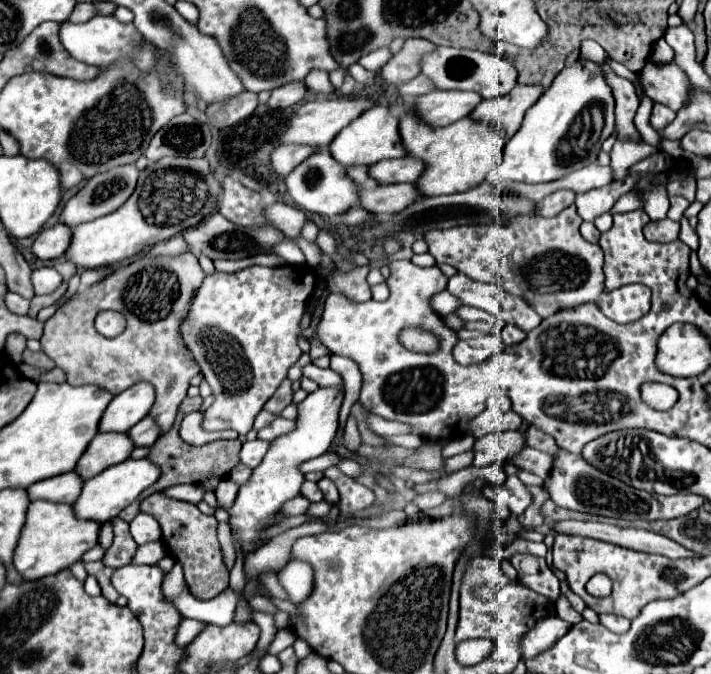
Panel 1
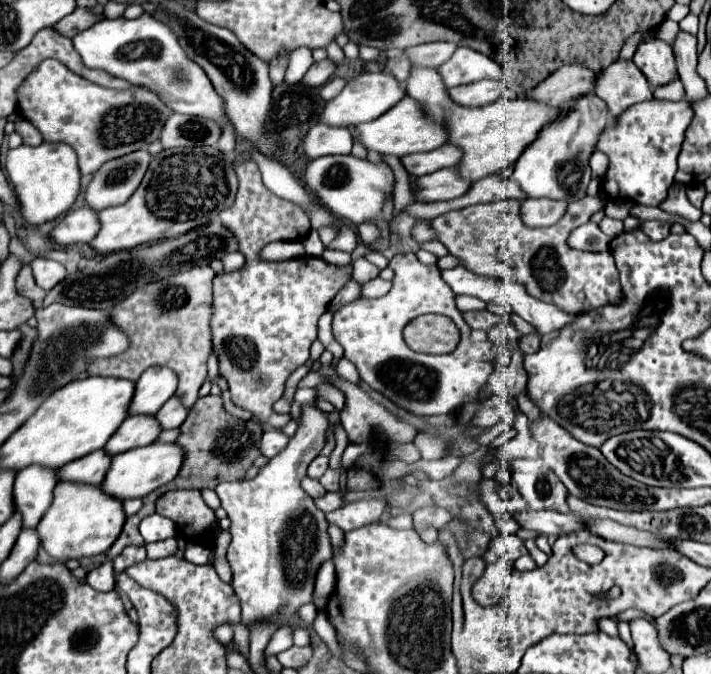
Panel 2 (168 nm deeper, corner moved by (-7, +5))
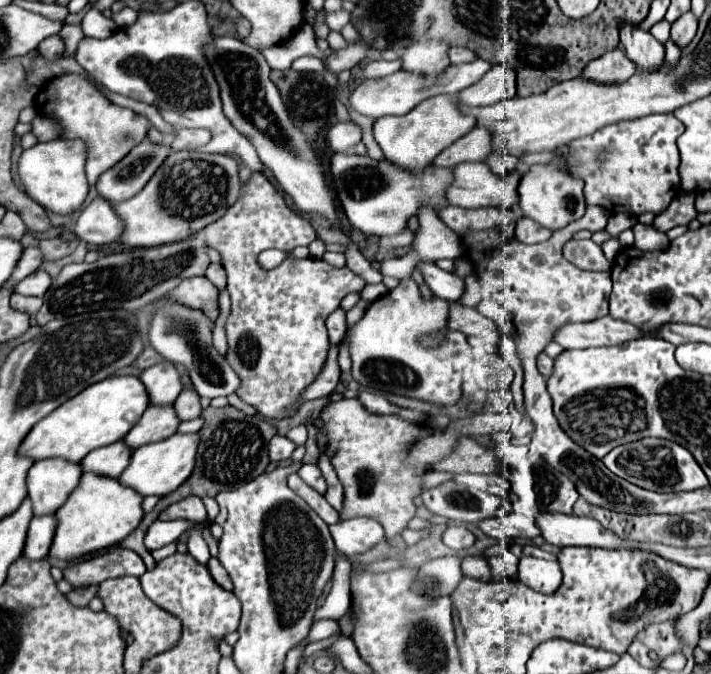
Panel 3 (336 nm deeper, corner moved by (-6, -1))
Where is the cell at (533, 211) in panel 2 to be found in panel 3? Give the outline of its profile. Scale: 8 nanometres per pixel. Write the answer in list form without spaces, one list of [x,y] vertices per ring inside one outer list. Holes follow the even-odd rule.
[[[518,219],[516,229],[514,229],[514,237],[526,245],[542,243],[542,241],[550,239],[550,235],[552,235],[552,231],[546,231],[546,227],[542,227],[540,223],[534,223],[532,219]]]

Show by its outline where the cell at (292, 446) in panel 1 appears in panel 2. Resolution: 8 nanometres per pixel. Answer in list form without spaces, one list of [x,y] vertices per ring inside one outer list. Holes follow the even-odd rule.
[[[317,401],[305,403],[301,407],[297,433],[281,453],[271,457],[251,481],[219,483],[215,489],[221,507],[231,519],[227,561],[233,569],[231,585],[241,599],[241,621],[245,625],[259,619],[285,625],[303,603],[311,601],[315,573],[325,559],[331,559],[325,513],[317,509],[301,487],[309,463],[325,447],[329,427],[329,413],[325,413]]]

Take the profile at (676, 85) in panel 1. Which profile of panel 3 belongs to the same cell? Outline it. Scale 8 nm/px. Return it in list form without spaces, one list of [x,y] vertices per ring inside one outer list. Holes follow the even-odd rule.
[[[624,21],[620,25],[620,41],[626,49],[626,55],[638,63],[638,69],[654,71],[664,61],[664,45],[656,41],[650,31],[642,31],[638,25]]]

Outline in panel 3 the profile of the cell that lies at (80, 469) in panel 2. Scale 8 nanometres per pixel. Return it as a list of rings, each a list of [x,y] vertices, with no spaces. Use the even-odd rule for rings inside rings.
[[[116,441],[114,445],[106,445],[90,451],[82,459],[82,469],[98,475],[120,477],[120,473],[130,463],[130,455],[132,455],[132,449],[124,441]]]

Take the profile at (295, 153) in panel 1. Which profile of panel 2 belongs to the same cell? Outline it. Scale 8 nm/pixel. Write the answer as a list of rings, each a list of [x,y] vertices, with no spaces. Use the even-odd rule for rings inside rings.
[[[315,125],[303,139],[303,151],[309,159],[323,155],[347,155],[353,147],[353,135],[349,129],[331,129],[327,125]]]

